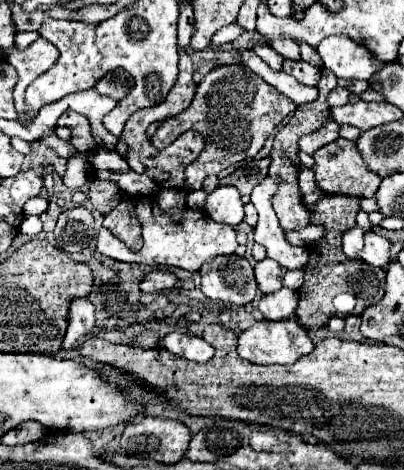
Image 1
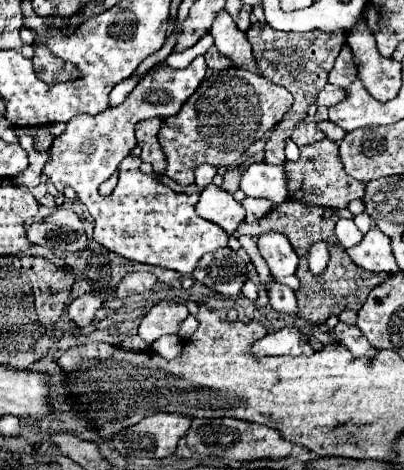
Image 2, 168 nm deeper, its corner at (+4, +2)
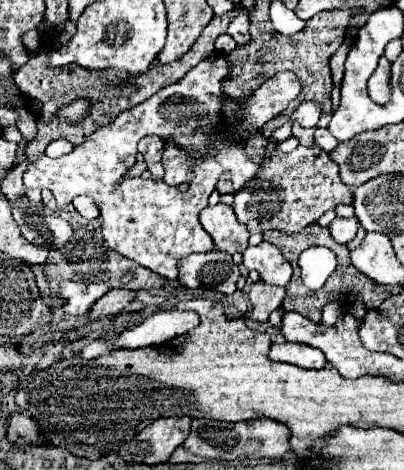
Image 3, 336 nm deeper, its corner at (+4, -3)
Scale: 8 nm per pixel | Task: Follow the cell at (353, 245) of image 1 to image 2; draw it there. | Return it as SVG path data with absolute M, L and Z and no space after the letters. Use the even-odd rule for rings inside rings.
M340 218L336 222L336 236L338 236L338 242L344 250L360 244L362 238L364 238L364 234L356 228L354 220L344 220L344 218Z

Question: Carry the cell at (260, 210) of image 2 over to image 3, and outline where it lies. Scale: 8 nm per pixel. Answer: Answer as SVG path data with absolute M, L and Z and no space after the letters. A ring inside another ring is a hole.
M298 145L292 153L274 151L264 155L260 171L234 193L232 207L238 221L244 223L250 233L276 229L294 235L340 203L352 203L352 187L342 183L336 163L318 147Z

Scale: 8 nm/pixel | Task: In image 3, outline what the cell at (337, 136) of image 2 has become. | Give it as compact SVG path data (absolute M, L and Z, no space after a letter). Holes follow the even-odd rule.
M316 129L316 133L314 133L314 145L320 147L320 149L324 149L328 153L328 151L332 151L338 145L338 141L336 141L336 137L332 137L332 133L328 129Z

